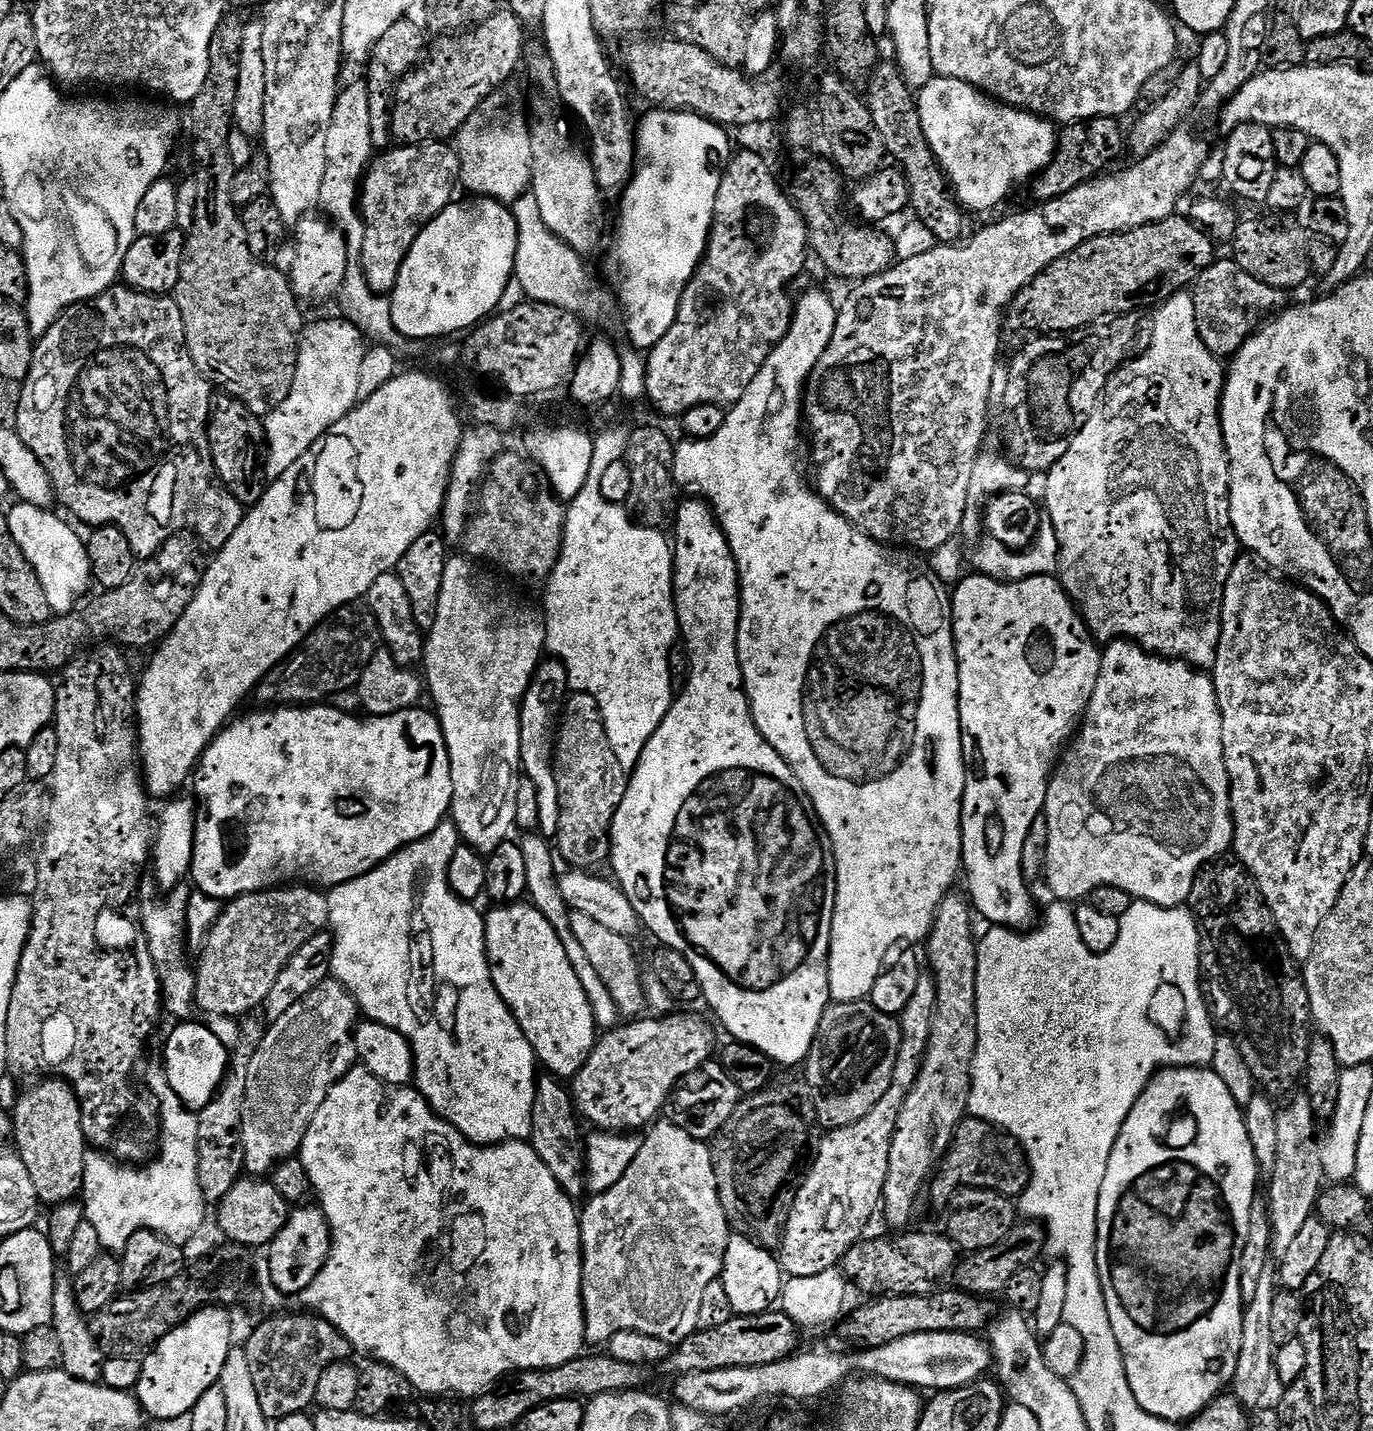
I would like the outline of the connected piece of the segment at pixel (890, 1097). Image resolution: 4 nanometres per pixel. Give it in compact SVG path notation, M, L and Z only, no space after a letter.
M928 974L921 975L914 994L898 1015L900 1049L894 1052L892 1081L888 1083L886 1094L878 1098L874 1110L870 1110L866 1118L845 1128L831 1129L825 1135L828 1137L820 1145L815 1145L810 1167L792 1197L788 1219L784 1221L778 1259L780 1271L785 1277L806 1278L836 1268L848 1253L848 1248L855 1246L865 1235L864 1227L868 1219L875 1212L877 1215L884 1195L890 1146L898 1114L906 1094L920 1073L935 1009L935 979Z

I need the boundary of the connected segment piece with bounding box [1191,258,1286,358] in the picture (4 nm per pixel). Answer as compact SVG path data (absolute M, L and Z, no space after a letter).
M1217 259L1215 264L1199 276L1191 289L1196 329L1202 342L1217 358L1231 357L1240 347L1249 331L1248 316L1255 312L1272 314L1283 309L1286 304L1285 293L1281 289L1266 286L1258 282L1258 278L1250 278L1250 274L1246 274L1236 265L1235 259L1227 259Z

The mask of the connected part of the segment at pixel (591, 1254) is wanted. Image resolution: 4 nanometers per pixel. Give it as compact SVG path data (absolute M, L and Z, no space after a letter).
M667 1118L653 1123L647 1129L646 1135L641 1139L638 1154L630 1162L630 1166L617 1175L620 1177L605 1192L597 1194L585 1206L584 1212L582 1208L578 1216L580 1222L580 1297L584 1303L584 1339L589 1345L607 1345L611 1337L620 1331L637 1332L638 1334L648 1335L650 1338L662 1339L673 1345L683 1337L689 1324L691 1311L698 1312L702 1310L700 1298L711 1284L715 1285L717 1283L722 1267L721 1259L718 1257L718 1248L715 1248L715 1244L716 1231L719 1230L720 1224L722 1228L725 1218L724 1212L720 1208L720 1199L716 1189L716 1179L712 1173L709 1149L701 1141L695 1140L690 1134L686 1134L678 1126L674 1126Z

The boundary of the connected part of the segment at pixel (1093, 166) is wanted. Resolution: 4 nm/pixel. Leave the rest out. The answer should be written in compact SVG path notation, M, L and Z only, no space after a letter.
M1100 117L1090 123L1067 127L1057 145L1056 156L1050 167L1033 181L1037 201L1054 200L1070 192L1075 187L1095 179L1112 160L1126 148L1126 134L1115 117Z

